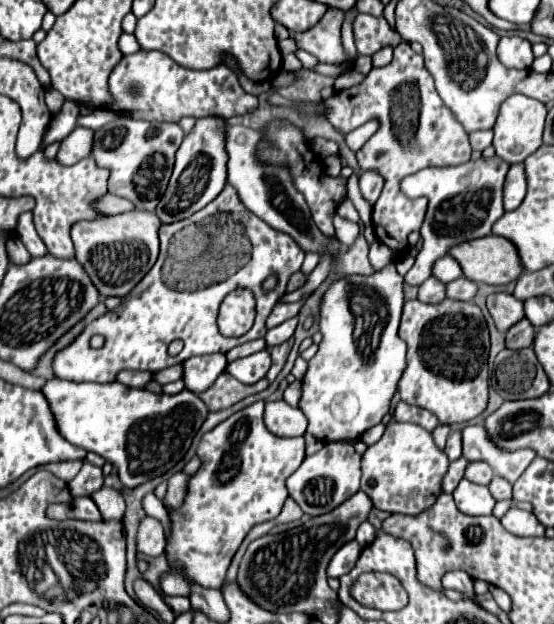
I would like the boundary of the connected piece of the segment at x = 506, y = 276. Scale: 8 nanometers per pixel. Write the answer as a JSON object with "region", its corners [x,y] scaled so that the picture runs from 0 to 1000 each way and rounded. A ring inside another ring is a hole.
{"region":[[[874,378],[859,385],[845,385],[834,391],[823,391],[812,407],[827,417],[834,426],[834,436],[845,449],[859,455],[888,455],[888,458],[906,458],[931,452],[946,439],[946,426],[939,423],[939,410],[931,410],[931,394],[921,385],[910,385],[906,378]]]}

